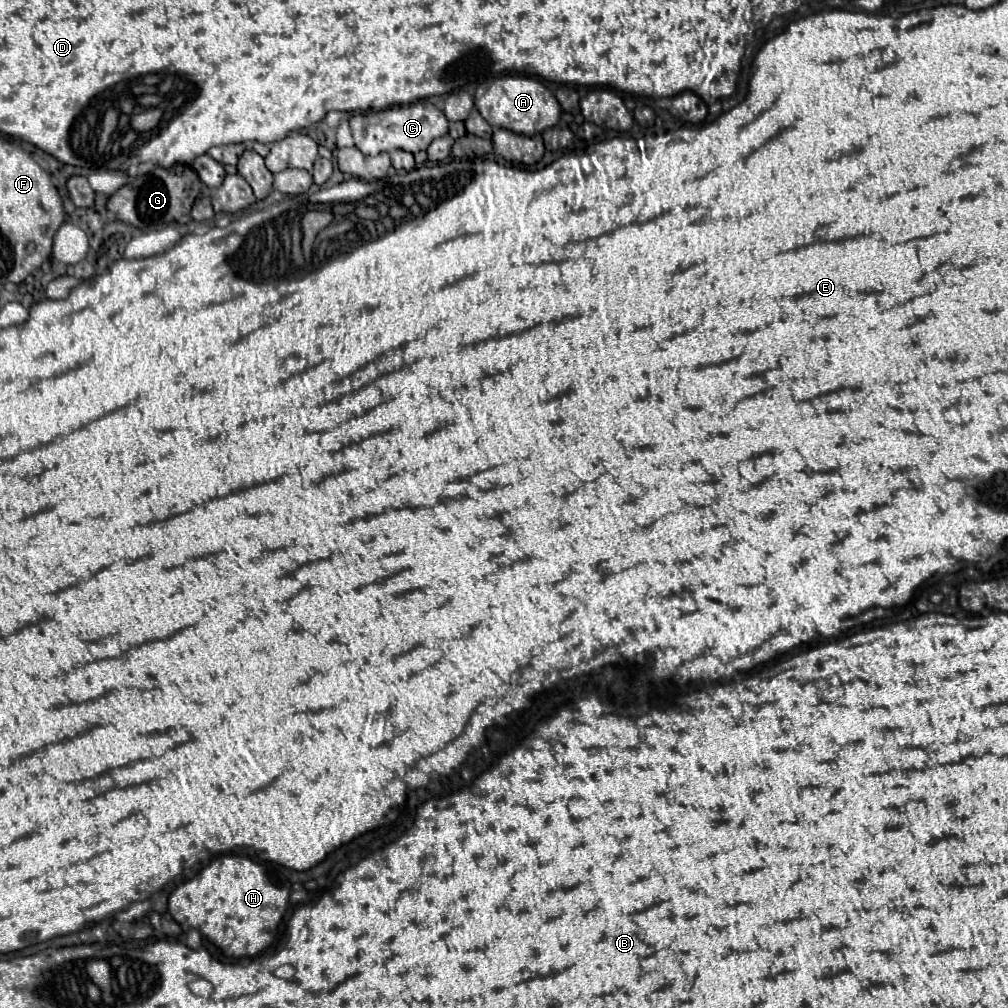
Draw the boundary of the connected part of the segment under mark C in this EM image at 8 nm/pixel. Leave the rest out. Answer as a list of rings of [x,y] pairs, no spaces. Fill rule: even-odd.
[[[427,101],[411,103],[405,107],[391,107],[379,113],[357,113],[349,119],[351,133],[355,139],[355,147],[363,151],[363,155],[379,155],[383,151],[403,149],[409,153],[419,153],[429,147],[429,143],[437,137],[447,135],[447,119],[443,111]]]

